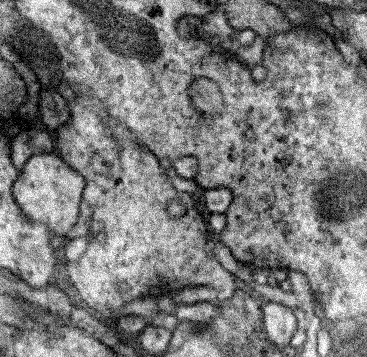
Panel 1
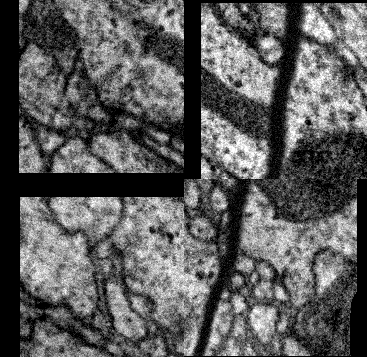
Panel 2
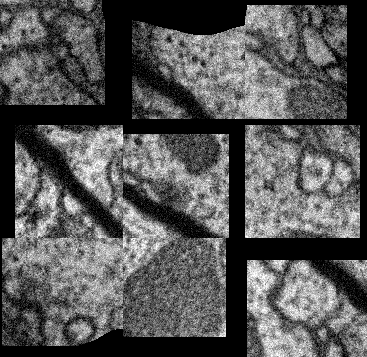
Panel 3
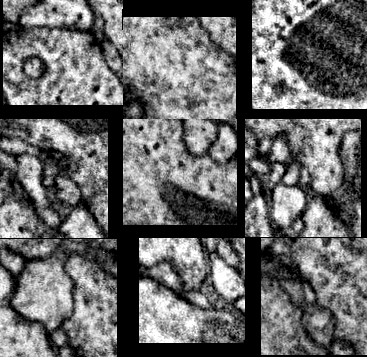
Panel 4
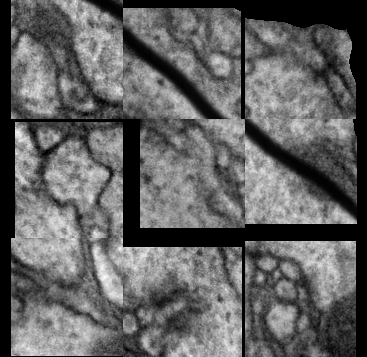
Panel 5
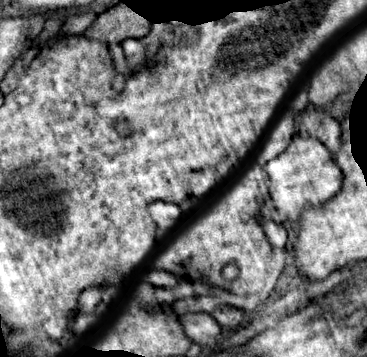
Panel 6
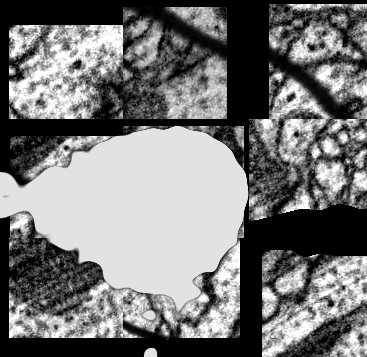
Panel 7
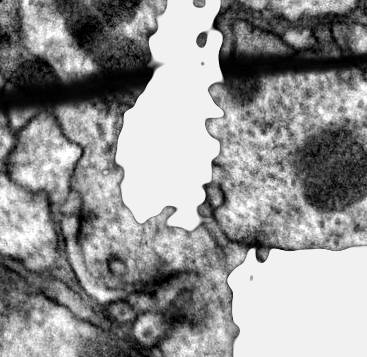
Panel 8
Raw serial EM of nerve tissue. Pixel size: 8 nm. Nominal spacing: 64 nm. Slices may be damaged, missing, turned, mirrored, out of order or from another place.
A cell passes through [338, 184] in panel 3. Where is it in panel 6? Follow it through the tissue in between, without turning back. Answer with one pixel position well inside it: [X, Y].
[133, 51]

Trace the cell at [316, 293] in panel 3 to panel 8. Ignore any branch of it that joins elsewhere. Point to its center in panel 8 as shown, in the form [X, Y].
[43, 159]

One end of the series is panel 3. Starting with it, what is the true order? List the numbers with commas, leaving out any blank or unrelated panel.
3, 4, 7, 2, 5, 8, 6, 1

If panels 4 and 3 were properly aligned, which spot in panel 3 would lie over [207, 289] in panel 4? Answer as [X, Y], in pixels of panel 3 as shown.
[300, 59]

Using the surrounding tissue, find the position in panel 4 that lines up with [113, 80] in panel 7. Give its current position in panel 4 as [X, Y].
[138, 86]

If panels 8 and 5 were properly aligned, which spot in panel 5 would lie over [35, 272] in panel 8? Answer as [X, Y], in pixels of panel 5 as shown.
[56, 282]

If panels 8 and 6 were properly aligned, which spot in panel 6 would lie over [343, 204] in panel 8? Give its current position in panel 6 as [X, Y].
[33, 231]

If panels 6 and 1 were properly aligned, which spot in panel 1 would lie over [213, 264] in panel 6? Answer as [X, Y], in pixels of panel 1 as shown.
[136, 281]

